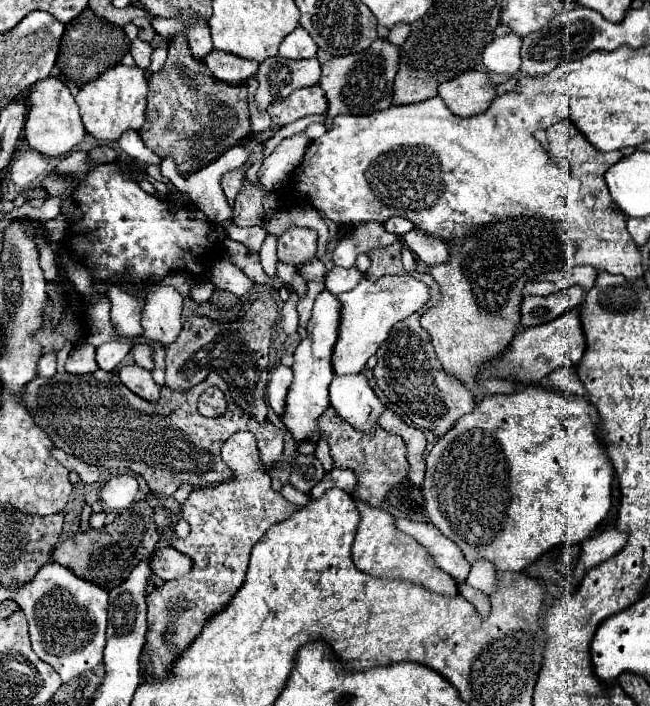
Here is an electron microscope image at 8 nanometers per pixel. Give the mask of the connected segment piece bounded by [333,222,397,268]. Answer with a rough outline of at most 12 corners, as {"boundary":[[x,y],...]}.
{"boundary":[[363,222],[339,240],[337,266],[351,268],[359,254],[397,242],[381,222]]}

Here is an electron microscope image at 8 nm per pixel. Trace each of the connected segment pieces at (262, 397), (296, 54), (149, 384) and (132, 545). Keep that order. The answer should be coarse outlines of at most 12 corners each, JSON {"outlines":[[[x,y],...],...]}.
{"outlines":[[[277,300],[255,320],[193,314],[165,348],[167,386],[217,372],[243,412],[265,420]],[[295,28],[279,46],[279,56],[291,60],[317,58],[317,44]],[[121,366],[119,380],[145,400],[159,398],[159,386],[139,366]],[[139,500],[101,530],[77,532],[53,560],[105,590],[145,560],[157,536]]]}

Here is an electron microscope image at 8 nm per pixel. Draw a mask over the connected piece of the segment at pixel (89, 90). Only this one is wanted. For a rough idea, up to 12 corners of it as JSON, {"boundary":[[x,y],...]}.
{"boundary":[[115,64],[83,84],[85,130],[119,140],[145,122],[147,76]]}

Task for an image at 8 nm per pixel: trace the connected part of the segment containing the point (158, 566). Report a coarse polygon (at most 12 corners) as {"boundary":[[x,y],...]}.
{"boundary":[[173,546],[151,556],[153,572],[175,580],[191,572],[191,560]]}

